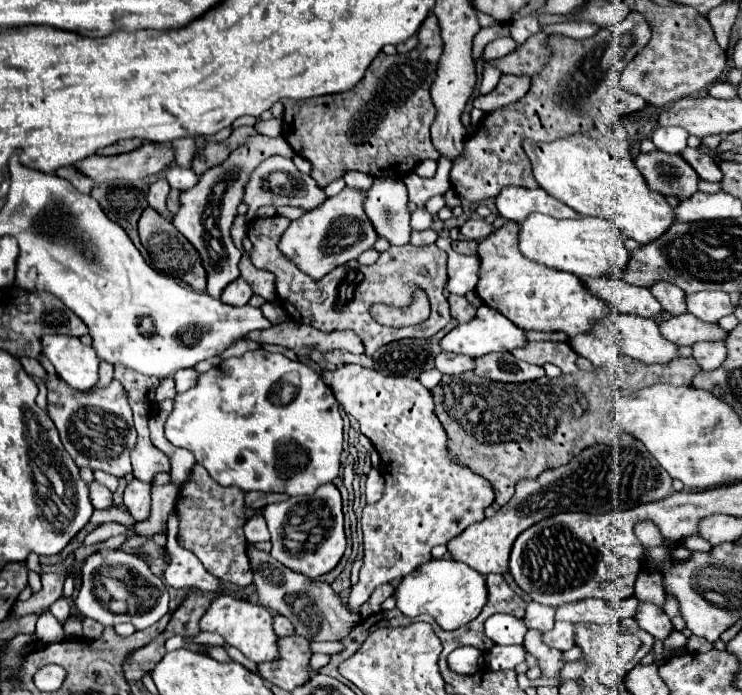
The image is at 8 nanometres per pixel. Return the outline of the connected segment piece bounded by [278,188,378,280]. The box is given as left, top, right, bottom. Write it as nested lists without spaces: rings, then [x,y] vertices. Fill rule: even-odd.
[[[344,188],[338,196],[328,198],[322,206],[318,206],[312,212],[306,212],[298,220],[290,222],[286,232],[280,238],[278,250],[296,264],[298,270],[308,274],[314,280],[320,280],[328,272],[332,272],[336,266],[346,264],[350,260],[356,260],[362,252],[374,246],[378,240],[368,216],[364,214],[362,200],[366,192],[364,190],[352,190]]]

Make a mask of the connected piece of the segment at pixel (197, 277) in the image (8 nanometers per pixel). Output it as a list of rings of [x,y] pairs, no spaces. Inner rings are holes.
[[[146,208],[140,216],[140,222],[138,222],[138,230],[140,230],[140,242],[142,246],[148,250],[150,254],[150,260],[154,264],[156,270],[168,274],[168,276],[174,276],[174,278],[180,278],[184,280],[186,284],[190,284],[194,290],[202,292],[206,290],[206,270],[202,266],[202,260],[200,260],[200,254],[198,250],[172,226],[172,222],[168,222],[162,214],[158,214],[154,208]]]

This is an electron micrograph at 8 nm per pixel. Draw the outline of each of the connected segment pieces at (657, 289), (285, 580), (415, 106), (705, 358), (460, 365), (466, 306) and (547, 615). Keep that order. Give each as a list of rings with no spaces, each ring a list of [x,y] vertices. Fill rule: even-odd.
[[[656,282],[650,292],[654,294],[654,298],[662,304],[662,308],[672,314],[672,316],[680,316],[680,314],[686,314],[686,300],[684,300],[684,292],[670,284],[670,282]]]
[[[250,544],[250,560],[252,560],[252,568],[254,568],[254,586],[258,590],[258,600],[262,606],[286,616],[294,628],[296,634],[304,636],[306,640],[344,640],[350,630],[360,622],[360,616],[350,612],[340,596],[330,588],[330,584],[322,584],[322,582],[312,582],[310,578],[292,572],[290,568],[282,566],[278,560],[274,560],[268,552],[256,550]],[[306,592],[306,594],[300,594]],[[304,614],[304,620],[302,620]]]
[[[428,16],[418,30],[418,46],[416,52],[388,56],[380,52],[364,78],[346,92],[328,94],[308,100],[282,100],[284,104],[284,138],[292,146],[296,154],[306,158],[312,164],[310,176],[318,182],[320,188],[326,188],[332,180],[342,178],[346,172],[356,170],[370,176],[388,176],[388,178],[404,178],[408,176],[420,162],[432,158],[438,160],[440,152],[432,146],[430,126],[436,116],[436,108],[430,100],[430,84],[436,76],[436,64],[442,54],[442,38],[436,16]]]
[[[698,342],[692,346],[692,350],[696,362],[706,372],[720,368],[722,362],[726,360],[726,346],[722,342]]]
[[[442,352],[436,356],[436,368],[444,374],[462,374],[468,370],[474,370],[474,358],[454,352]]]
[[[450,294],[448,304],[450,304],[450,314],[452,314],[452,318],[456,318],[460,324],[462,324],[462,322],[470,322],[470,320],[476,316],[476,306],[472,306],[472,304],[466,300],[466,296]]]
[[[530,602],[526,606],[526,616],[524,622],[528,628],[538,630],[538,632],[548,632],[550,628],[554,628],[554,608],[550,606],[542,606],[538,602]]]

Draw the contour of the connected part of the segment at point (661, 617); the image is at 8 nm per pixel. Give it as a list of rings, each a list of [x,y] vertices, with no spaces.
[[[642,602],[638,608],[638,614],[636,614],[636,622],[642,630],[646,630],[648,634],[652,634],[656,640],[662,640],[662,642],[674,632],[670,618],[664,614],[662,608],[658,608],[654,604]]]

